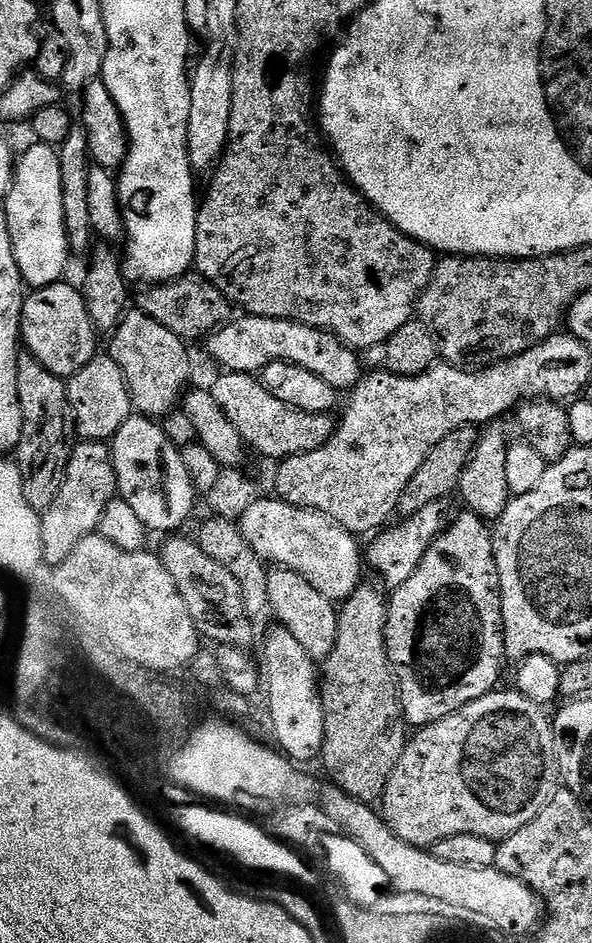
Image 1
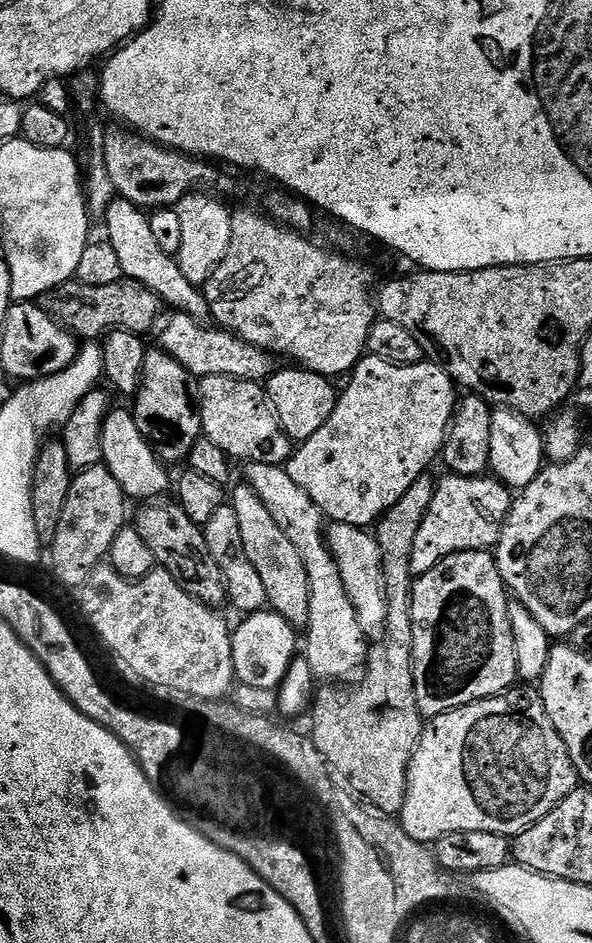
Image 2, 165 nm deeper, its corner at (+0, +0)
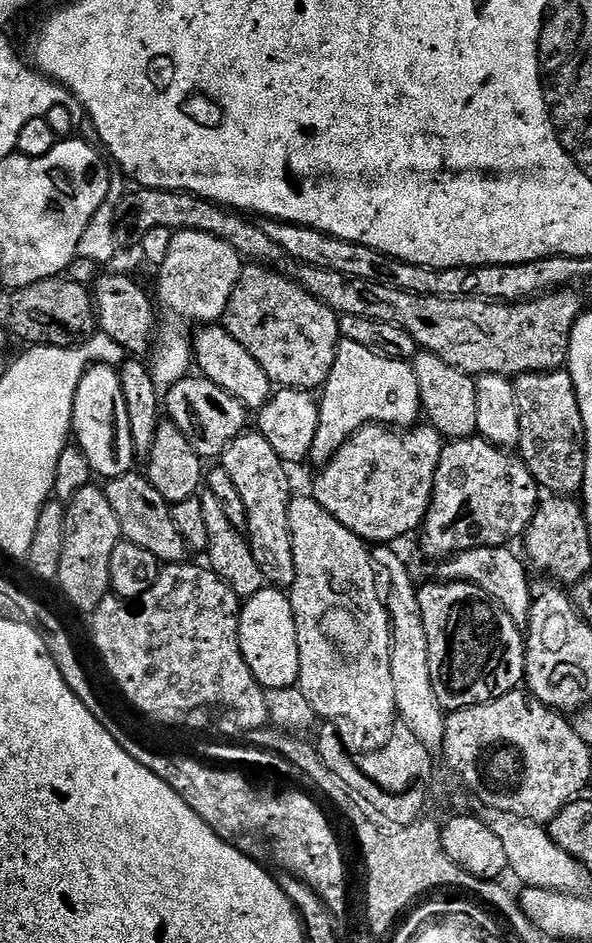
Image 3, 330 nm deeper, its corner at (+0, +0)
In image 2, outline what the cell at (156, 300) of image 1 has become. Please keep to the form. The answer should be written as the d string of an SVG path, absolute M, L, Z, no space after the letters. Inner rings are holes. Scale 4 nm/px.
M120 279L108 286L88 286L79 282L60 284L42 297L42 306L73 336L84 342L96 342L110 332L145 334L157 327L162 301L142 282Z

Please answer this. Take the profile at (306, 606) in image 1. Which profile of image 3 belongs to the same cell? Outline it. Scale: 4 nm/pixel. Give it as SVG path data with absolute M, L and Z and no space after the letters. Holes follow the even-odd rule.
M245 430L238 438L230 441L224 449L222 466L234 481L242 502L246 502L248 519L246 535L248 545L254 554L254 562L258 562L265 581L271 587L281 590L291 589L296 570L288 513L294 495L292 484L288 481L289 469L280 456L274 454L274 446L266 442L266 438L259 430Z

